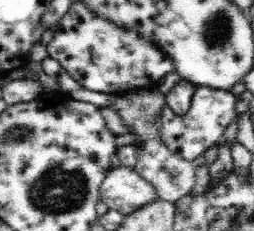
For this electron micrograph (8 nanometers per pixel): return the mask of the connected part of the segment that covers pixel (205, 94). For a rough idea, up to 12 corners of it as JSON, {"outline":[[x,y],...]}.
{"outline":[[198,86],[186,114],[155,120],[172,153],[192,162],[238,116],[230,91]]}

